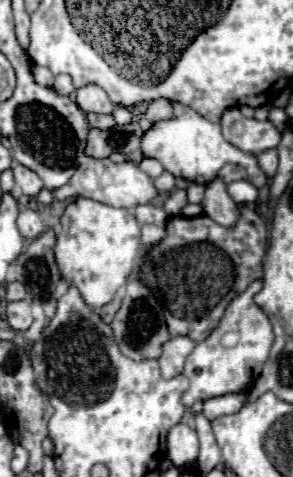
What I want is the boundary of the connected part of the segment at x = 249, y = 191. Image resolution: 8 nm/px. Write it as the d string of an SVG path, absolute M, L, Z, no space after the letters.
M248 180L230 182L226 188L228 188L228 194L232 196L232 200L236 204L250 204L250 202L254 202L258 198L258 190Z

